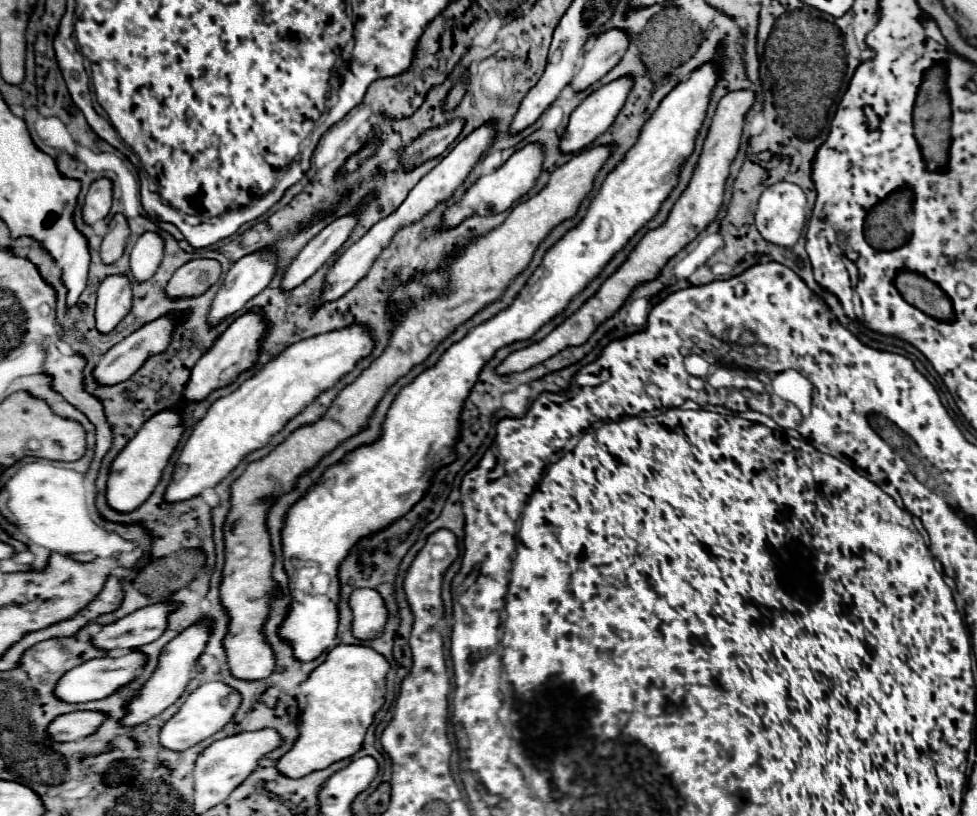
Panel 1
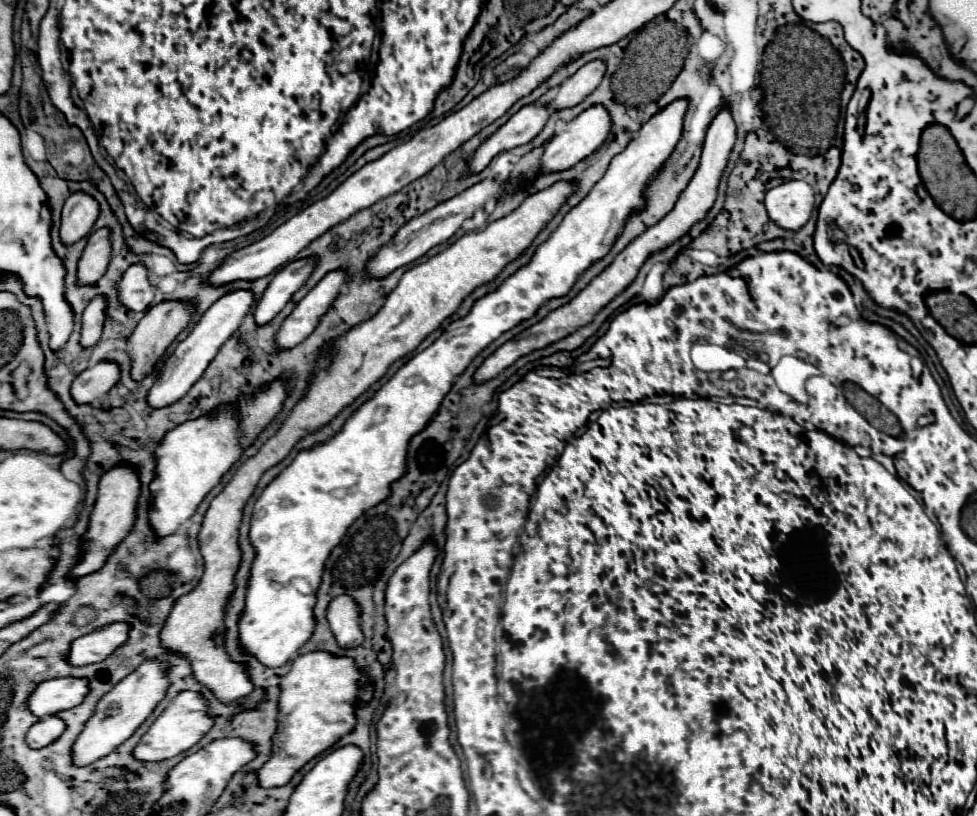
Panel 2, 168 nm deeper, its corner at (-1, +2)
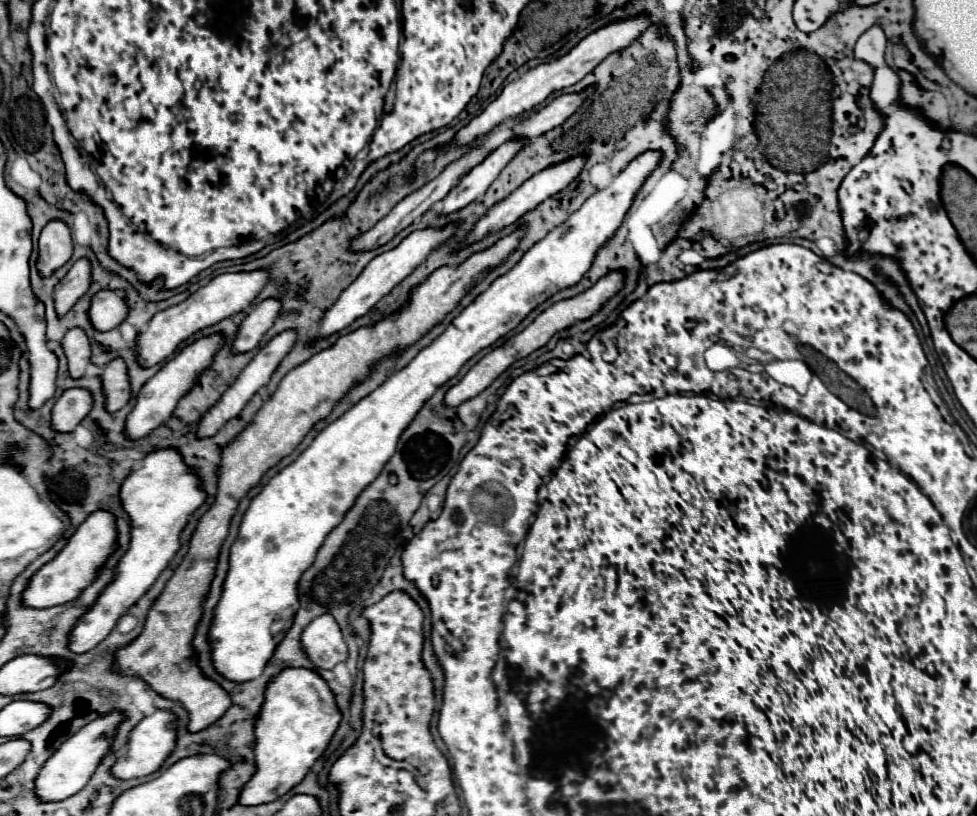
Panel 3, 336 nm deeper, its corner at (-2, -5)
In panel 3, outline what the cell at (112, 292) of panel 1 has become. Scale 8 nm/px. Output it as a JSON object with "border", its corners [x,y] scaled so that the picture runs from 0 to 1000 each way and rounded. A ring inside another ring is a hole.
{"border":[[[75,402],[73,407],[69,407],[64,412],[62,424],[64,424],[64,431],[71,444],[71,461],[85,463],[87,451],[91,446],[91,436],[93,436],[93,426],[91,426],[91,417],[89,417],[87,407],[81,402]]]}

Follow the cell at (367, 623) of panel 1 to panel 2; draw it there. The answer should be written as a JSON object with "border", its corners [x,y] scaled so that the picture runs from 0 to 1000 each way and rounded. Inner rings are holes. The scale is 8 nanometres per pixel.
{"border":[[[346,729],[336,744],[336,763],[350,793],[368,793],[371,776],[371,744],[358,729]]]}

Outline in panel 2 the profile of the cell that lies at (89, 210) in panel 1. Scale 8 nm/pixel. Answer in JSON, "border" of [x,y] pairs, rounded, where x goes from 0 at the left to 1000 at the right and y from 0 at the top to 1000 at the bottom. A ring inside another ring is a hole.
{"border":[[[86,234],[74,237],[63,256],[63,278],[61,278],[63,295],[72,300],[88,290],[94,283],[100,263],[102,263],[102,249],[94,239]]]}

